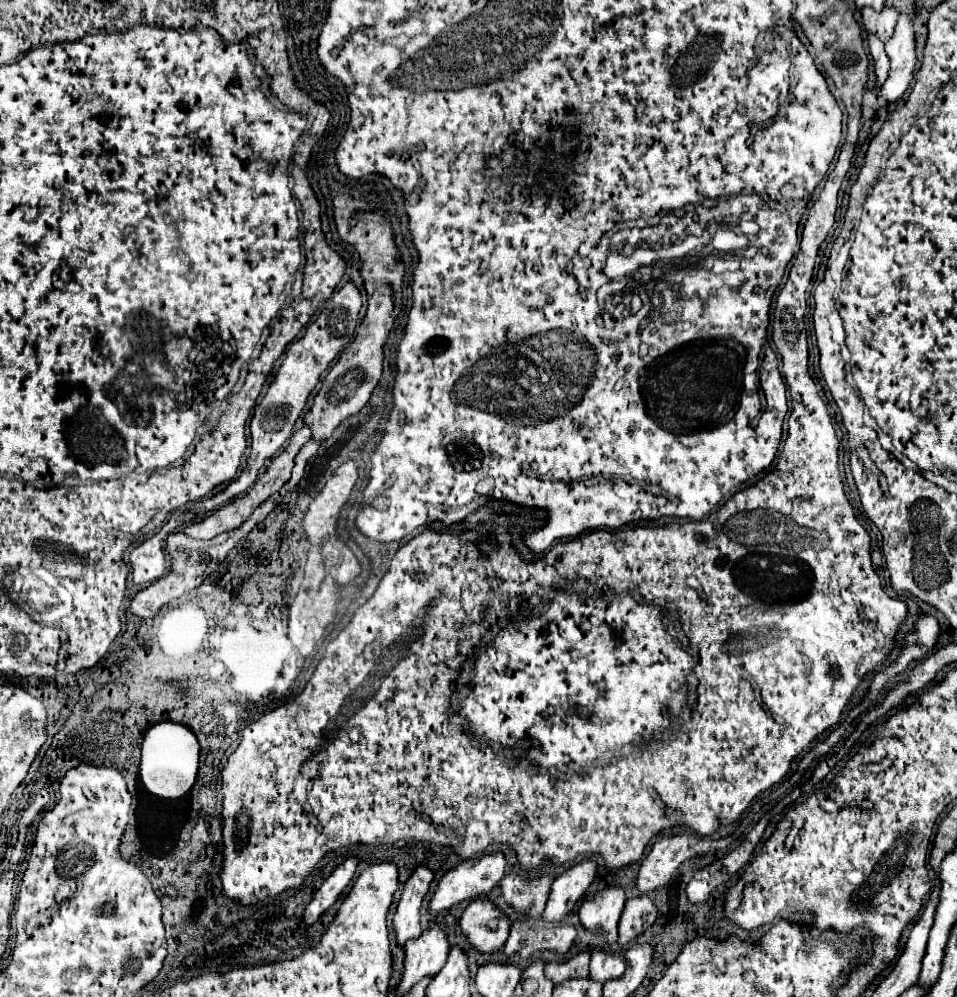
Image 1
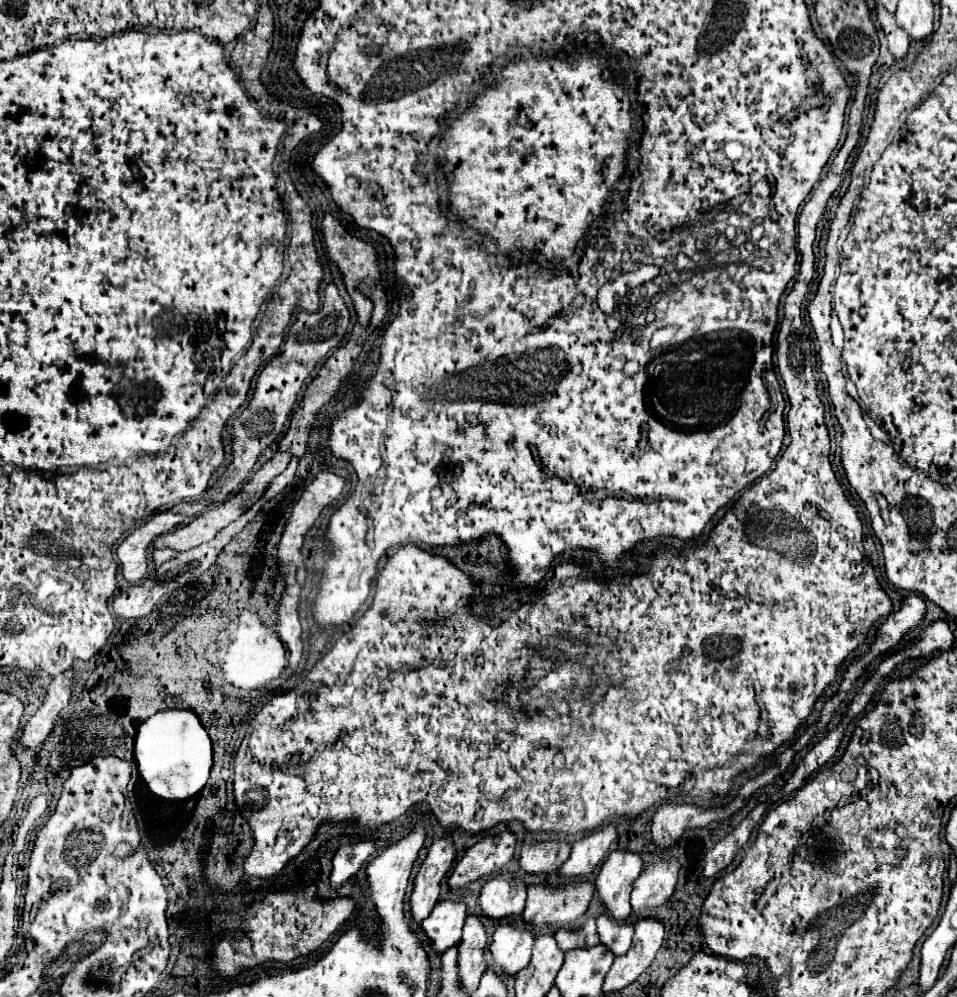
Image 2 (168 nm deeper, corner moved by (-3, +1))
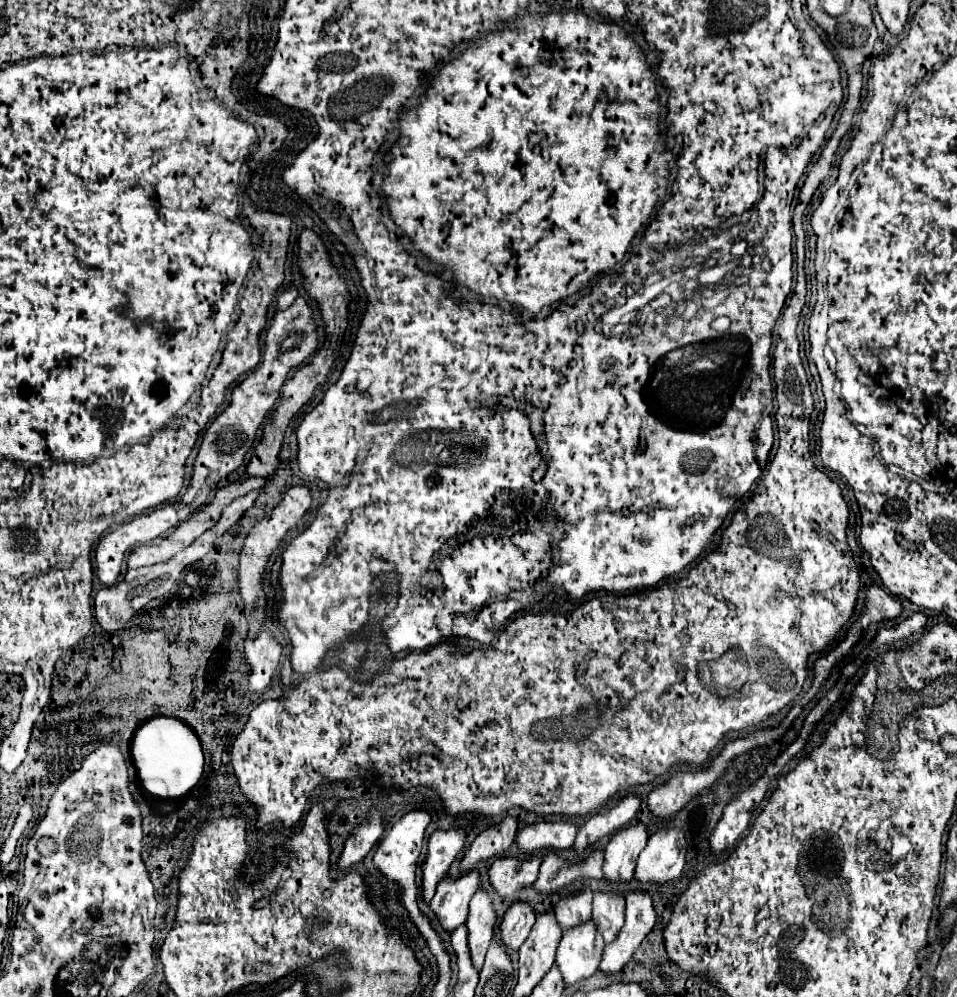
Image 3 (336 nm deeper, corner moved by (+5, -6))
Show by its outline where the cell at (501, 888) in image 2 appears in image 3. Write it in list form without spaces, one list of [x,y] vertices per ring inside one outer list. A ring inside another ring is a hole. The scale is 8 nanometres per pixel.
[[[502,857],[496,859],[488,871],[490,885],[500,895],[508,899],[512,893],[518,893],[524,887],[530,887],[538,877],[540,857]]]

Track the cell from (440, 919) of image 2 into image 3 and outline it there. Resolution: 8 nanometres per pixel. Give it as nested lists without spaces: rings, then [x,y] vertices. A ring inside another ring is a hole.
[[[478,873],[460,875],[458,879],[444,879],[436,887],[436,895],[430,901],[430,909],[440,921],[446,933],[452,933],[464,925],[468,915],[468,901],[478,889]]]

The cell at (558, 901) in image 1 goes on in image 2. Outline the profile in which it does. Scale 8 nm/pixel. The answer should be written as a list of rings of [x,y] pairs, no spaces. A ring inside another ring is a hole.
[[[606,824],[602,830],[596,830],[582,840],[574,842],[570,858],[562,864],[560,874],[564,878],[572,876],[592,876],[596,866],[604,860],[610,844],[616,838],[616,824]]]

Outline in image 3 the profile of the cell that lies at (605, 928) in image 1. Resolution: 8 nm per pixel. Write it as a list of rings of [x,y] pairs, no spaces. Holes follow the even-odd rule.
[[[634,825],[618,831],[604,849],[604,879],[612,885],[628,883],[634,877],[634,867],[640,851],[646,847],[648,829]]]

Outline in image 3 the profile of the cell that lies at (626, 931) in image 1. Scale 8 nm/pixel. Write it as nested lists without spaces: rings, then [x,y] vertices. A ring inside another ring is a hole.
[[[668,829],[658,831],[648,839],[646,849],[640,853],[634,879],[640,883],[662,885],[676,879],[682,873],[686,855],[684,831]]]

